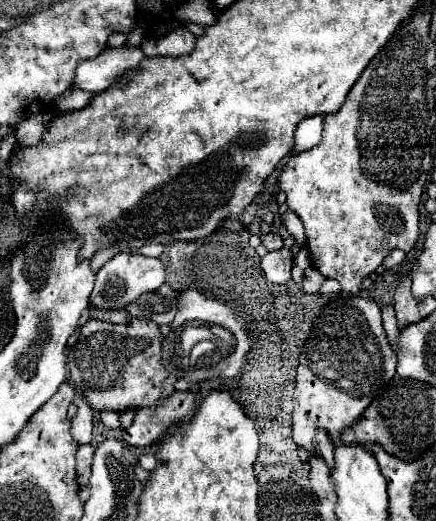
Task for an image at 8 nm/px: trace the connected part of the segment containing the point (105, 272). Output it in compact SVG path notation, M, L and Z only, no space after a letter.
M116 254L96 272L96 284L90 294L90 306L100 310L120 310L138 300L146 292L154 292L166 282L164 264L158 258L134 256L134 254Z

